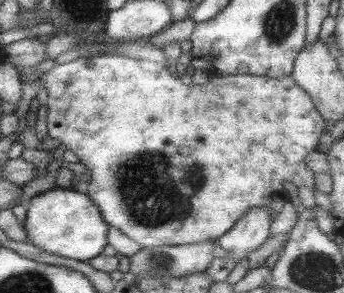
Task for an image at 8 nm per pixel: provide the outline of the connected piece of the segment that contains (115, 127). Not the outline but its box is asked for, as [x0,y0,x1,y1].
[19,55,326,248]

